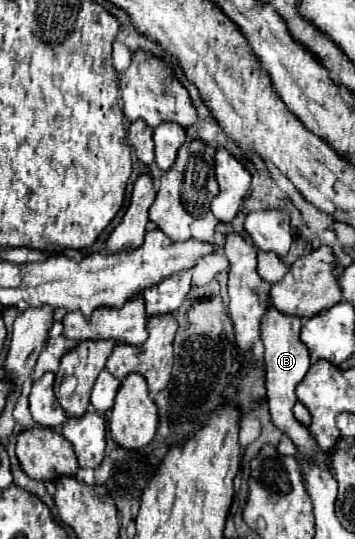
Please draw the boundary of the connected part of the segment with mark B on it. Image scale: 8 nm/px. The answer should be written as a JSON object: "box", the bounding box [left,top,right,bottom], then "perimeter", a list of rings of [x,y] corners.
{"box":[260,306,316,450],"perimeter":[[[274,306],[268,308],[268,312],[260,320],[260,338],[264,342],[264,368],[266,368],[266,400],[270,408],[270,416],[276,428],[286,432],[296,448],[300,450],[316,450],[316,442],[310,434],[308,428],[304,428],[292,412],[292,406],[296,402],[296,386],[304,378],[304,374],[310,368],[310,358],[308,358],[308,348],[300,340],[300,328],[302,320],[298,316],[282,314]]]}

